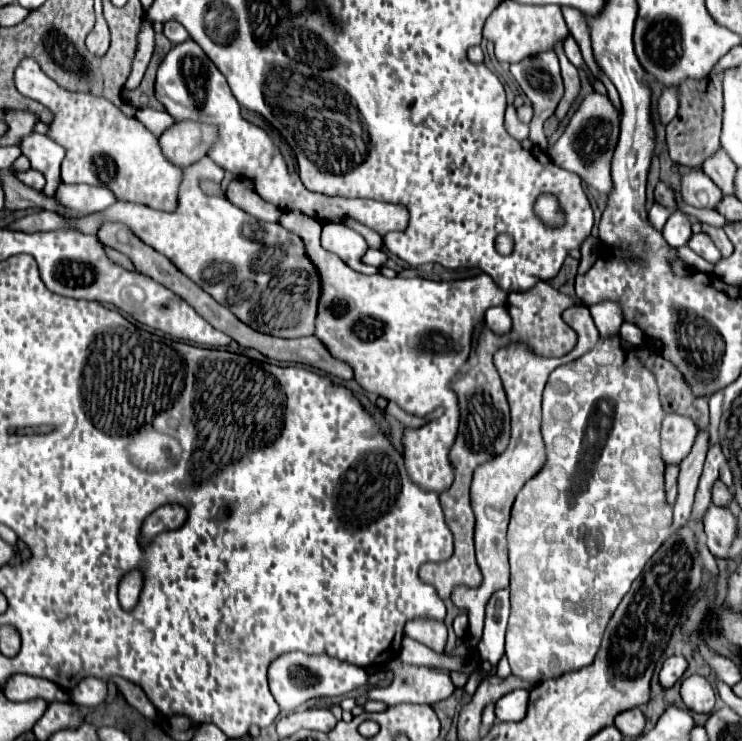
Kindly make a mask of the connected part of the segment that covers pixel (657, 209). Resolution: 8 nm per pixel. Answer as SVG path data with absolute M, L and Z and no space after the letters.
M653 204L653 208L649 210L649 222L653 224L653 228L655 228L655 230L661 230L661 228L664 227L671 212L673 212L673 210L663 210L661 206Z

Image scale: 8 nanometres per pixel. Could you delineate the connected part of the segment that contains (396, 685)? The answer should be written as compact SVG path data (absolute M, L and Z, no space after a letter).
M399 659L388 664L393 673L391 686L387 688L369 688L365 692L367 700L379 700L387 706L397 706L403 702L409 704L435 704L449 698L455 692L455 686L449 674L439 674L431 668L407 666Z

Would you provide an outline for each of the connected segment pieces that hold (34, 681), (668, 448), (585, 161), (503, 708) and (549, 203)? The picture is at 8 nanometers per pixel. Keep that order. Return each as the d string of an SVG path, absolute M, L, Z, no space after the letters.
M27 674L9 676L3 686L3 694L11 702L25 702L25 700L33 700L33 698L43 698L48 702L70 700L69 693L57 684L43 680L43 678L27 676Z
M667 414L661 428L661 454L665 464L679 464L693 446L697 426L681 414Z
M591 92L583 98L577 112L571 116L569 124L565 126L563 134L555 144L549 146L547 154L559 168L567 168L579 174L579 178L587 186L595 188L601 194L611 194L613 190L611 160L615 154L615 146L619 142L619 124L621 124L621 114L615 108L615 104L609 100L609 96Z
M523 688L499 698L499 702L495 704L497 720L519 722L525 716L525 710L527 710L527 698L529 698L529 692L523 690Z
M541 194L535 202L535 214L543 220L545 226L557 226L557 198L551 194Z

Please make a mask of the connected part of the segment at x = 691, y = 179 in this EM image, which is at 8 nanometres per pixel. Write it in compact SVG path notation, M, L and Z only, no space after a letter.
M701 170L683 176L681 194L687 204L709 210L715 210L717 204L723 200L723 192L719 190L719 186Z

